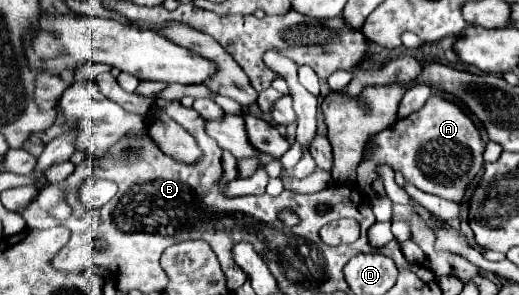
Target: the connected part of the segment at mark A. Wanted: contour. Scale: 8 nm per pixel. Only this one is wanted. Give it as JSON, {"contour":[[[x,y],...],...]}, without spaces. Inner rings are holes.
{"contour":[[[433,93],[421,111],[399,119],[389,129],[381,131],[375,137],[375,143],[375,153],[357,167],[357,185],[363,189],[379,177],[379,165],[389,165],[393,171],[401,171],[417,189],[459,203],[465,199],[465,187],[473,181],[477,183],[483,171],[481,155],[485,143],[481,141],[477,127],[459,105],[447,101],[439,93]]]}

